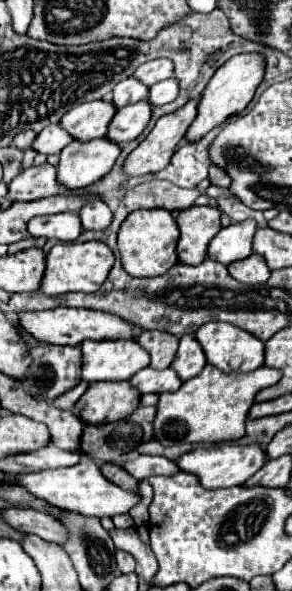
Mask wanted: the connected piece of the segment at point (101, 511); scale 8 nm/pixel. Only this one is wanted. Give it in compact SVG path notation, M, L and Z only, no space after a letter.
M82 457L82 461L74 467L62 467L62 469L48 469L48 471L38 471L38 473L28 473L28 475L16 475L16 483L24 485L30 493L36 497L60 507L60 509L70 509L78 511L82 515L94 515L94 517L114 517L122 513L130 513L134 505L140 503L140 491L126 491L106 477L102 477L100 467L96 461L90 461L88 457Z

